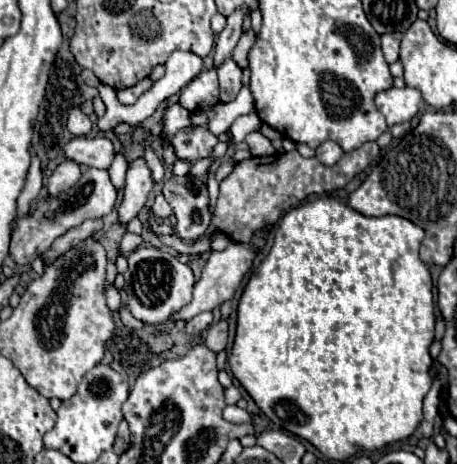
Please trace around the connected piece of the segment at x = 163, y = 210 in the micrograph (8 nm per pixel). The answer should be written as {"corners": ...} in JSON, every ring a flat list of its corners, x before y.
{"corners":[[162,193,154,199,152,211,154,211,154,215,156,215,156,217,160,217,160,219,166,219,166,217,170,217,170,215,172,215,172,207,166,203,166,199,164,199,164,195,162,195]]}

